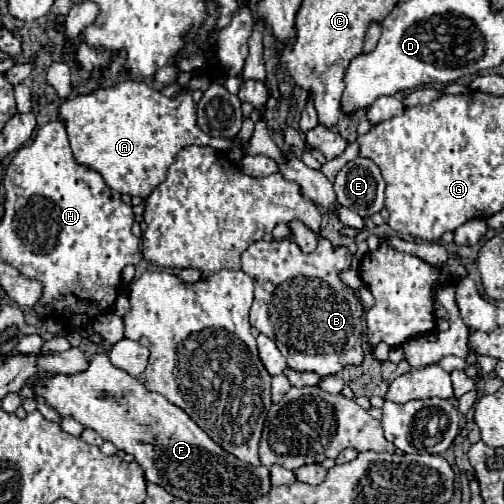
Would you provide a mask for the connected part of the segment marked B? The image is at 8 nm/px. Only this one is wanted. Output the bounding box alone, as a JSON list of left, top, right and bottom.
[242,239,362,375]

